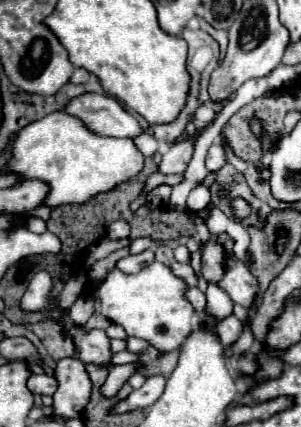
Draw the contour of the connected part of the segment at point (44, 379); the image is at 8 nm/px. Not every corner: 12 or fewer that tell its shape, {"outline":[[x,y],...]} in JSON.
{"outline":[[30,375],[28,389],[38,395],[54,395],[56,379]]}

